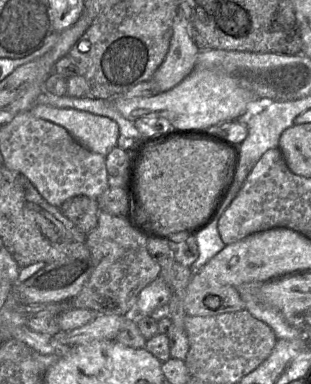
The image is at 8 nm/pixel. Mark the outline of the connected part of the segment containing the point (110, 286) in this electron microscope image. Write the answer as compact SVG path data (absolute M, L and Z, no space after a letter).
M99 212L98 224L96 228L87 235L87 241L86 241L86 245L91 253L91 260L93 266L92 273L90 275L88 282L85 284L81 292L75 297L71 298L70 300L65 301L69 302L71 306L67 307L66 310L63 311L63 313L69 311L70 309L89 309L97 312L98 314L114 314L114 315L130 316L133 312L134 305L138 299L140 292L150 283L152 283L157 277L159 277L161 272L160 263L157 263L150 256L147 249L146 241L147 241L146 236L141 230L141 228L138 226L136 221L130 221L128 218L111 215L105 212Z

